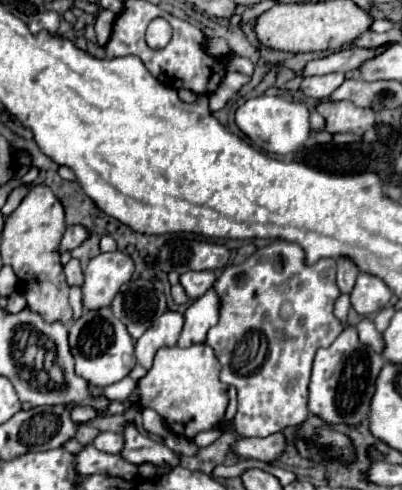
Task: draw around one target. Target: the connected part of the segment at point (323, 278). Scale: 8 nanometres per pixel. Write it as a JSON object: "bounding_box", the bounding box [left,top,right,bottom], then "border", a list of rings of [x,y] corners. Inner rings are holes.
{"bounding_box":[206,240,344,438],"border":[[[276,240],[270,246],[258,248],[242,264],[228,266],[214,284],[220,298],[220,320],[208,332],[206,344],[214,350],[220,366],[222,380],[238,390],[236,430],[240,436],[266,438],[288,426],[298,426],[310,414],[306,408],[308,382],[314,354],[320,346],[332,344],[344,330],[342,322],[334,316],[334,302],[340,298],[336,286],[336,260],[322,258],[316,264],[306,264],[306,252],[302,246],[286,240]],[[284,302],[290,302],[292,312],[288,318],[280,316]]]}

